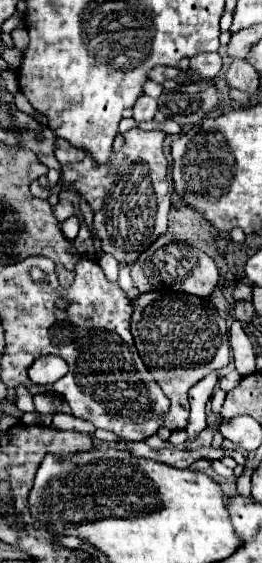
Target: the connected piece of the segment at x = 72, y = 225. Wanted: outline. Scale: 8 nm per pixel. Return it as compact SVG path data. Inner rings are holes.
M72 215L70 219L66 219L66 221L62 223L62 233L64 233L64 237L70 239L70 241L78 235L78 229L80 229L80 219L78 219L76 215Z

